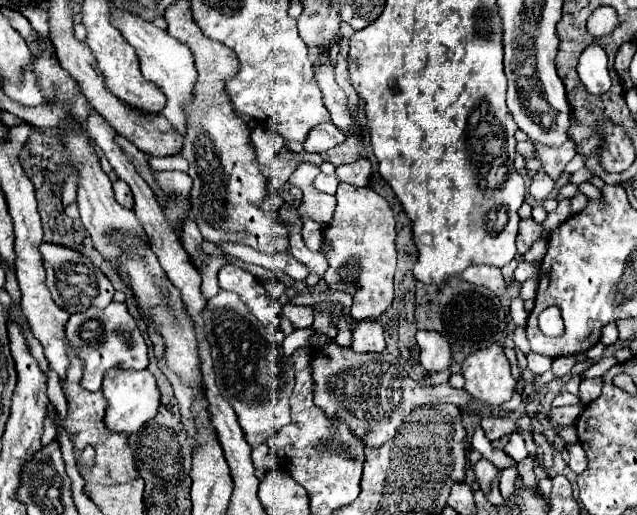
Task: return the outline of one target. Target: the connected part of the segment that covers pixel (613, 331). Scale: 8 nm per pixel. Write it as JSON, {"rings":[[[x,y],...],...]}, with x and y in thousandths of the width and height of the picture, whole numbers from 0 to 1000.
{"rings":[[[961,625],[961,629],[954,629],[954,633],[945,641],[942,664],[945,664],[948,672],[958,672],[958,668],[964,668],[967,660],[970,660],[970,637],[967,637],[967,629]]]}

